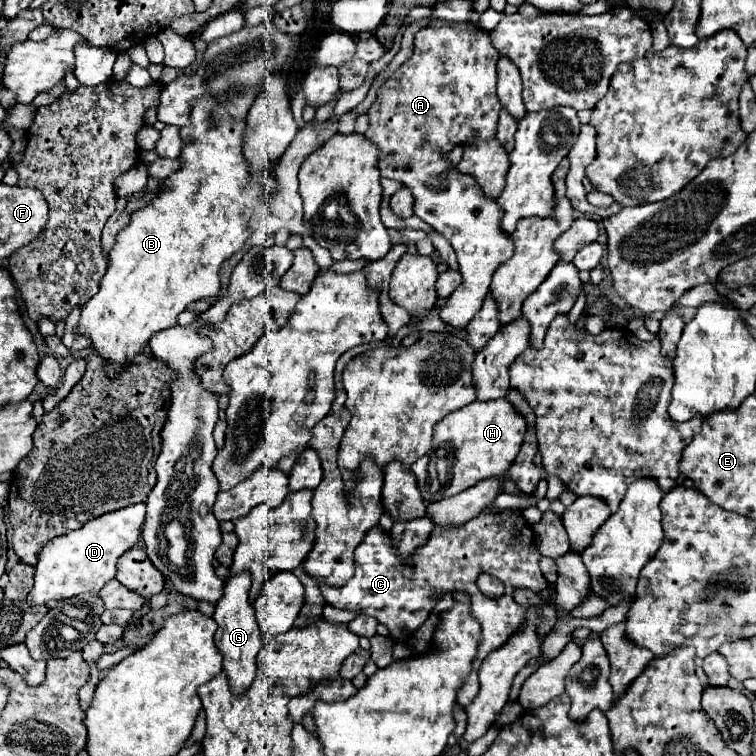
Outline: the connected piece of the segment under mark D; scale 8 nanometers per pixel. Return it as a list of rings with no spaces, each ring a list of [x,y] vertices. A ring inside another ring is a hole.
[[[134,503],[100,515],[88,521],[84,527],[48,541],[38,555],[34,587],[30,589],[26,601],[30,605],[46,605],[48,601],[62,601],[84,591],[100,591],[116,575],[118,557],[138,543],[144,519],[146,503]]]

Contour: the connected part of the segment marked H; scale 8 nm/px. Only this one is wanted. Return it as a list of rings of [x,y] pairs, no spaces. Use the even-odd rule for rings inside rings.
[[[506,399],[474,401],[468,407],[448,413],[434,427],[432,451],[422,455],[412,471],[426,501],[440,501],[476,485],[480,479],[502,475],[514,463],[526,433],[526,421]]]

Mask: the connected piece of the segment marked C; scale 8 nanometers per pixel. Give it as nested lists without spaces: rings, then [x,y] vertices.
[[[484,509],[468,523],[456,527],[434,527],[428,541],[420,545],[408,559],[402,559],[394,551],[390,533],[380,525],[374,525],[364,533],[360,545],[354,549],[354,577],[340,587],[322,581],[320,591],[326,603],[336,609],[360,611],[378,619],[388,627],[390,637],[394,637],[396,641],[406,639],[426,621],[428,613],[434,607],[434,603],[428,599],[432,591],[444,593],[458,589],[470,593],[472,617],[476,617],[484,627],[484,643],[480,643],[480,651],[476,663],[472,665],[468,683],[464,683],[464,687],[458,691],[458,705],[468,707],[480,689],[478,669],[484,657],[508,641],[508,635],[512,635],[512,631],[520,627],[520,615],[524,615],[524,607],[512,599],[512,593],[504,593],[502,597],[486,597],[476,585],[478,573],[488,573],[500,579],[504,583],[504,589],[536,589],[536,585],[548,587],[548,581],[542,577],[542,571],[538,567],[538,559],[540,553],[536,549],[532,525],[522,515],[512,515],[510,511],[492,513]]]

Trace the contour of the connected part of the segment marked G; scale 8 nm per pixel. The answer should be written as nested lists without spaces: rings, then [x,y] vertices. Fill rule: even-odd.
[[[250,571],[232,575],[224,583],[224,593],[216,603],[216,613],[214,613],[214,619],[218,623],[218,631],[214,637],[216,647],[224,657],[224,671],[230,677],[232,689],[238,693],[246,691],[252,685],[252,679],[256,677],[256,657],[258,651],[262,649],[262,633],[256,623],[256,609],[248,601],[248,591],[250,591]]]

